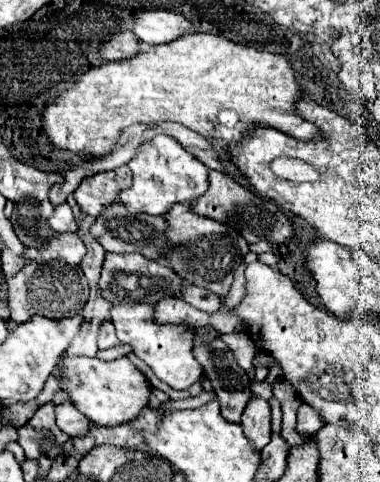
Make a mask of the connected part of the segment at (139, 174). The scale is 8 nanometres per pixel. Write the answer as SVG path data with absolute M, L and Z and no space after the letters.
M156 135L150 143L144 143L138 155L128 161L128 167L134 173L134 183L130 189L122 191L118 199L136 213L146 211L150 215L164 215L174 203L194 201L208 189L208 169L168 135Z

